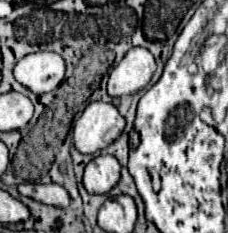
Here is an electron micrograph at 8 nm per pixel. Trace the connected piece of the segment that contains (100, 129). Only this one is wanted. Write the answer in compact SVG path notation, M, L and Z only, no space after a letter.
M90 103L74 125L74 147L94 155L120 137L126 121L112 103Z

